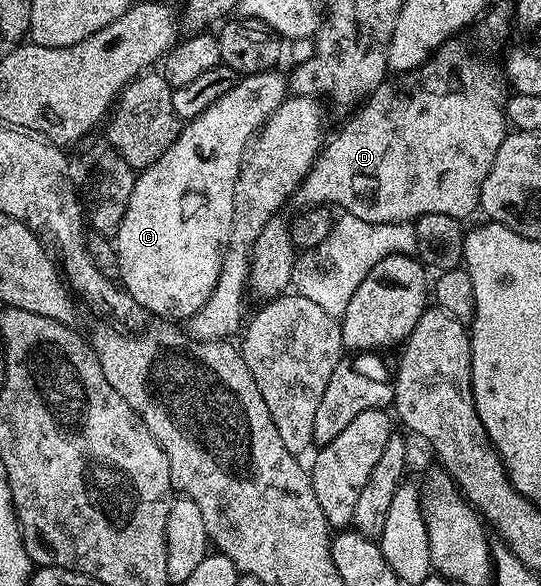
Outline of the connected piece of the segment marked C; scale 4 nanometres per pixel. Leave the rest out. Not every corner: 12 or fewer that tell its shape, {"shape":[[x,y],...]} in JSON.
{"shape":[[240,76],[136,176],[118,280],[190,319],[219,278],[255,134],[289,96]]}

